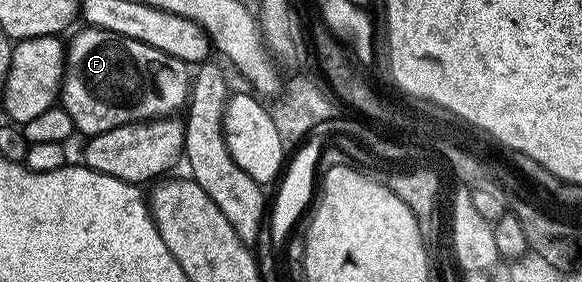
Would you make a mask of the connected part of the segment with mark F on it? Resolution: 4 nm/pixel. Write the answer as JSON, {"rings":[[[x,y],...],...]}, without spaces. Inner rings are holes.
{"rings":[[[82,27],[68,41],[60,104],[72,115],[75,130],[91,138],[97,133],[112,131],[118,125],[166,119],[162,117],[187,104],[191,82],[192,73],[186,62],[164,55],[164,51],[156,51],[156,47],[148,47],[136,39]]]}

